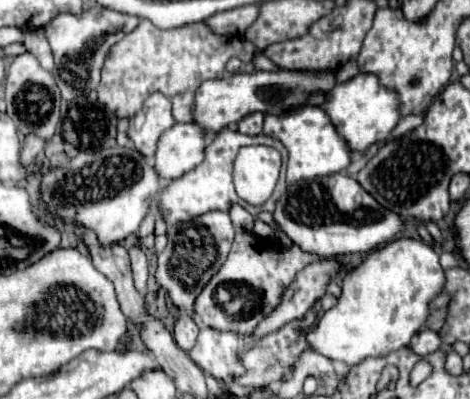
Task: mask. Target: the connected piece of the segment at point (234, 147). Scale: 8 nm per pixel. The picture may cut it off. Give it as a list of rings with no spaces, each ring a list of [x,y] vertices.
[[[223,129],[219,133],[212,134],[209,138],[207,147],[204,151],[203,163],[199,163],[195,169],[187,171],[183,177],[179,179],[173,179],[167,183],[167,187],[161,191],[159,199],[157,199],[157,207],[165,219],[167,225],[175,225],[175,223],[183,223],[183,221],[191,221],[207,211],[213,211],[213,209],[221,209],[221,211],[229,211],[229,207],[233,203],[241,203],[241,207],[245,207],[251,215],[257,215],[261,211],[273,211],[275,209],[275,201],[279,197],[279,191],[285,189],[285,171],[281,171],[281,177],[279,177],[279,187],[277,191],[273,193],[273,197],[259,205],[259,207],[253,207],[249,203],[245,203],[243,199],[239,199],[233,183],[233,165],[238,154],[239,149],[245,145],[267,145],[267,147],[275,147],[281,157],[283,157],[283,165],[287,165],[287,149],[283,147],[281,141],[273,139],[273,137],[267,137],[267,135],[255,135],[255,137],[249,137],[249,135],[241,135],[239,131],[233,131],[233,129]]]

